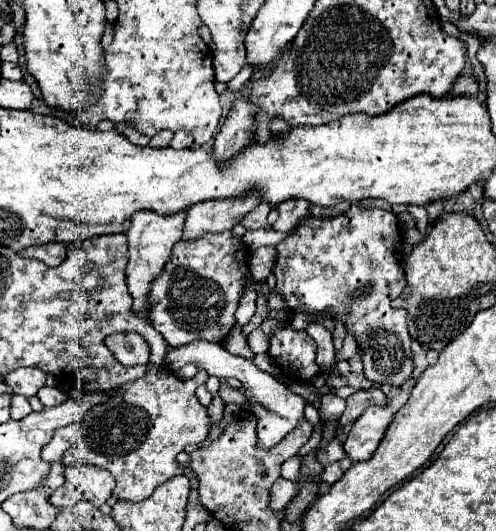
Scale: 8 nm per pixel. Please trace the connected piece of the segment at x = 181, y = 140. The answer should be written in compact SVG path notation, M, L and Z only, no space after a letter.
M184 130L174 132L174 138L172 138L172 142L170 142L170 146L176 148L176 150L180 150L180 148L190 148L192 144L194 144L192 134L190 134L190 132L184 132Z

